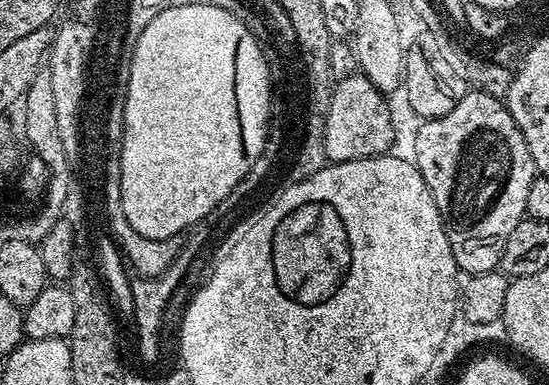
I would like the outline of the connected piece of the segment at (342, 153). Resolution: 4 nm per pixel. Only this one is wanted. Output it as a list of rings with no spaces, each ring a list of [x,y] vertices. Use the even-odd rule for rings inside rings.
[[[355,75],[341,78],[333,86],[330,94],[330,106],[326,112],[325,124],[321,126],[324,131],[324,151],[327,162],[355,161],[369,157],[381,157],[389,154],[394,145],[394,121],[390,118],[390,105],[387,94],[381,93],[366,77]]]

